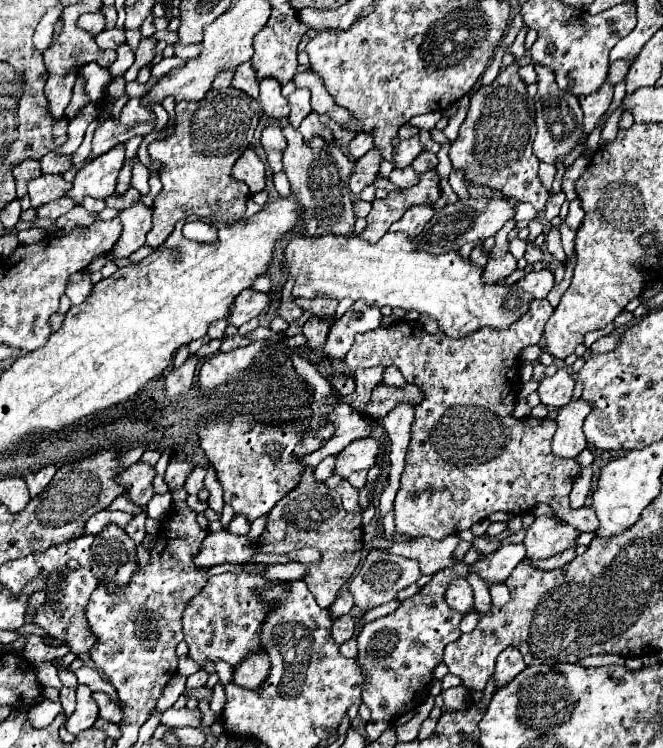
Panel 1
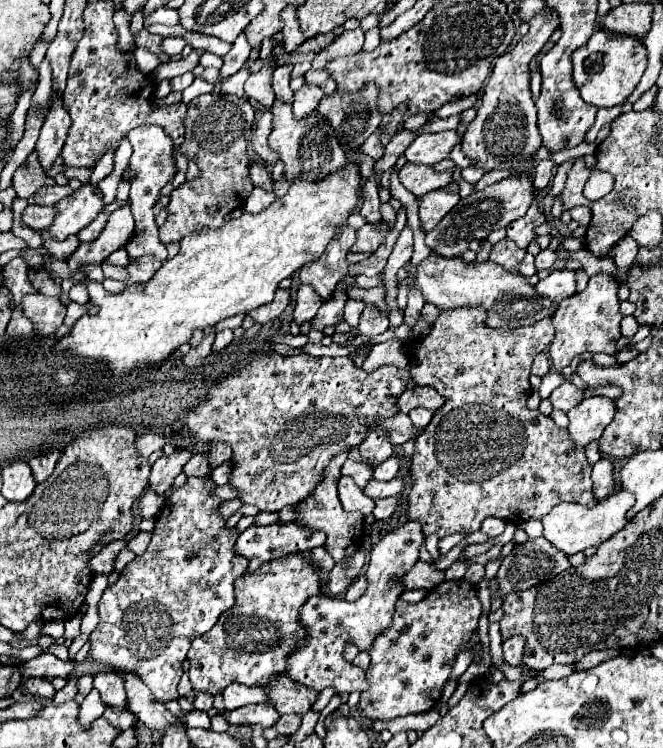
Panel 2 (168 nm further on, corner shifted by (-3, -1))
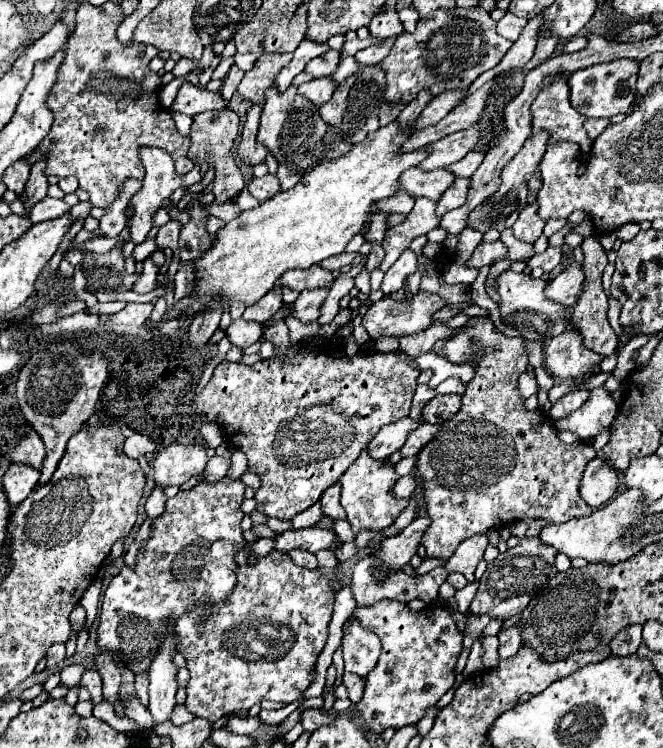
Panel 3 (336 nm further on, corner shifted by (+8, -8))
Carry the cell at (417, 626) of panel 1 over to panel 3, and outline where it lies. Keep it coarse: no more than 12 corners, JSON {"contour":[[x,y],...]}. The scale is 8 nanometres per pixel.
{"contour":[[442,604],[356,606],[382,654],[356,704],[374,732],[452,686],[462,634]]}

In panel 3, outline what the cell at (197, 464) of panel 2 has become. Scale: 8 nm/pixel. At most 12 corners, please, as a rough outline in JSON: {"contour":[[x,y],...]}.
{"contour":[[212,456],[204,478],[218,482],[226,478],[232,460]]}

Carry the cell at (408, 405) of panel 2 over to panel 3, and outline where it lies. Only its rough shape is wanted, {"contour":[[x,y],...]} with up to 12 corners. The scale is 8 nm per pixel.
{"contour":[[438,394],[424,406],[430,424],[442,424],[460,410],[462,396]]}

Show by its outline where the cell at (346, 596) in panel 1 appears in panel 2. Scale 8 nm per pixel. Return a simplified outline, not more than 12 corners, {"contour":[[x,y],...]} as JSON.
{"contour":[[359,575],[347,589],[345,599],[357,601],[365,589],[367,579]]}

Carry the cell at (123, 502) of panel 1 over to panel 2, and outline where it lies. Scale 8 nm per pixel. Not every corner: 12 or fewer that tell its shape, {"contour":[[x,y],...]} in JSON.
{"contour":[[153,491],[139,499],[137,507],[143,519],[159,515],[165,497]]}

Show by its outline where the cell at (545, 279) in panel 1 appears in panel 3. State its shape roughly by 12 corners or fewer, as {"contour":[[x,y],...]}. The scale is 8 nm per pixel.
{"contour":[[572,262],[550,280],[546,296],[574,306],[582,294],[584,272]]}

